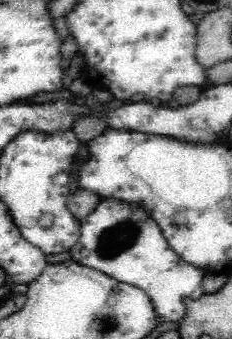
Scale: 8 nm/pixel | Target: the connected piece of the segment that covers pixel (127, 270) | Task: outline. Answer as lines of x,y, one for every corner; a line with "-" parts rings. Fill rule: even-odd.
115,198
100,200
90,214
80,219
77,245
71,247
71,261
111,276
121,283
141,289
151,298
157,323
179,321
186,314
183,298
197,300
204,292
202,281
208,269
186,263
166,241
149,210

